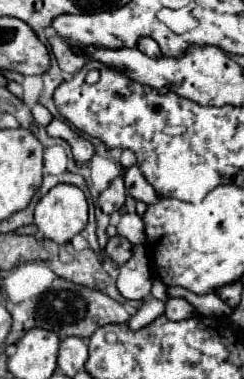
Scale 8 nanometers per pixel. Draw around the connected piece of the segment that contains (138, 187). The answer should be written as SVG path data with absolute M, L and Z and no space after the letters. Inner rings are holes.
M131 166L125 172L125 186L135 200L143 200L145 204L155 204L155 200L159 200L159 196L151 188L151 184L147 184L147 180L143 180L143 174L139 172L137 166Z

